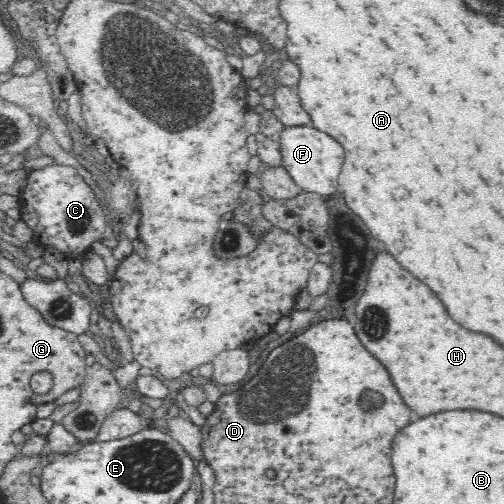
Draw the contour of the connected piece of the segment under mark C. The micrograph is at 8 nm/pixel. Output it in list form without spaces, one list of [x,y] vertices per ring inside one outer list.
[[[54,163],[30,171],[27,184],[18,198],[20,206],[16,214],[54,258],[66,258],[74,263],[91,250],[90,246],[94,246],[94,241],[103,238],[107,221],[100,200],[78,170],[71,166]]]

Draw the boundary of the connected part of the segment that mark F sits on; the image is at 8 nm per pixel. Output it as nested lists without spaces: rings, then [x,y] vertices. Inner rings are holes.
[[[311,125],[286,127],[278,139],[282,155],[282,165],[289,172],[294,182],[306,193],[334,194],[338,186],[338,176],[342,172],[342,164],[346,158],[344,148],[332,140],[328,134],[324,136],[322,132]],[[324,150],[326,150],[326,160],[324,160]]]

